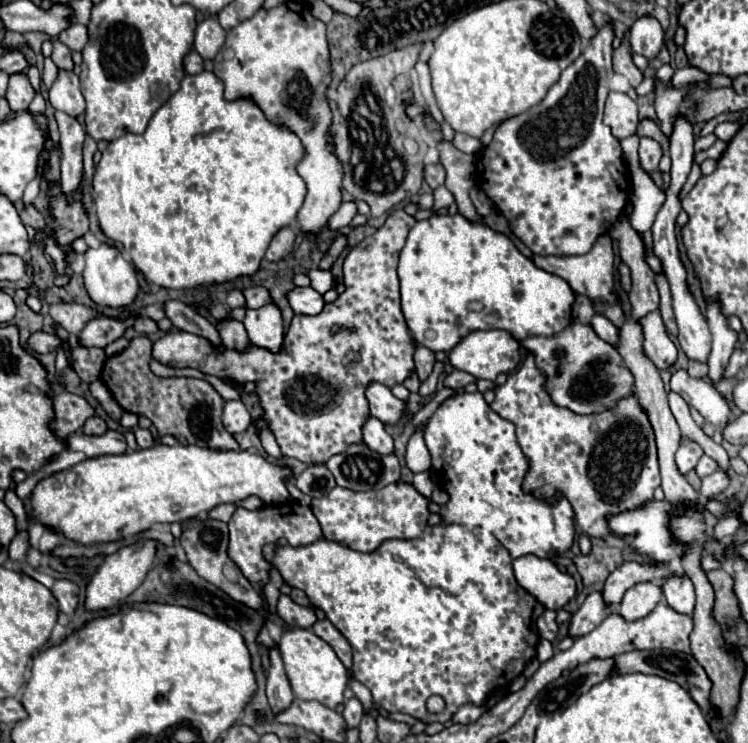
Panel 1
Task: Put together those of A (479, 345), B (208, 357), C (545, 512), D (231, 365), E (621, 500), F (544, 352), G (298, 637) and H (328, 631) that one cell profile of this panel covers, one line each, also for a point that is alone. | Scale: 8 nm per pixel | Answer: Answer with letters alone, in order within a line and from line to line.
A
B D
C
E
F
G
H

